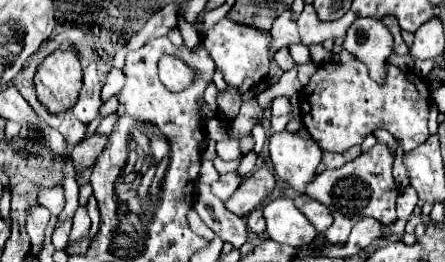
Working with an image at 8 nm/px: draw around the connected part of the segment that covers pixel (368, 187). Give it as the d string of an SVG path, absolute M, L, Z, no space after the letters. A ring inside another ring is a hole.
M376 142L368 152L362 152L358 158L346 162L344 168L324 170L322 174L314 176L314 180L306 186L306 194L322 202L334 216L332 226L324 232L324 238L328 242L332 244L346 242L352 226L366 216L372 216L382 224L392 224L392 220L396 220L398 186L392 178L392 164L394 164L392 150L386 144Z

